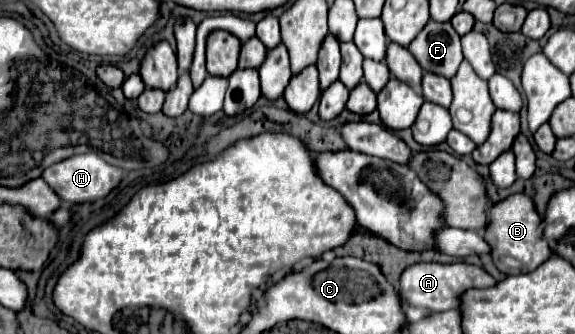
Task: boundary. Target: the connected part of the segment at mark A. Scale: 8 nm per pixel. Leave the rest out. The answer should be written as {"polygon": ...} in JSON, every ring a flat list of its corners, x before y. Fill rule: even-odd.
{"polygon":[[414,263,406,267,400,275,398,295,404,305,424,307,430,311,448,311,458,307,458,293,470,287,490,287,494,285,494,277,490,277,482,267,468,265,468,263]]}

